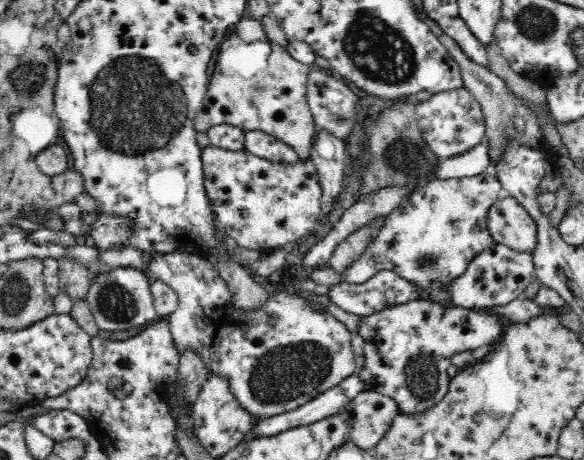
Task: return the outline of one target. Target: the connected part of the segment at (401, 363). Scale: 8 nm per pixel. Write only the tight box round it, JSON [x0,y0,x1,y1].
[356,299,505,415]

